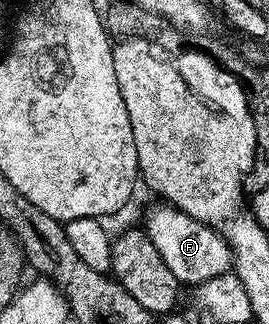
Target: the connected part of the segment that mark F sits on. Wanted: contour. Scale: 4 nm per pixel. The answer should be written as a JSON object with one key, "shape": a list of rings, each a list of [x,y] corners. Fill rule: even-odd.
{"shape":[[[167,202],[159,206],[161,208],[156,208],[149,214],[148,221],[143,221],[142,227],[150,242],[154,242],[157,247],[158,254],[162,254],[162,262],[166,262],[170,274],[174,274],[174,278],[178,278],[181,285],[195,286],[210,278],[218,278],[232,268],[230,246],[216,233],[215,228],[190,218],[190,214],[172,207]]]}

